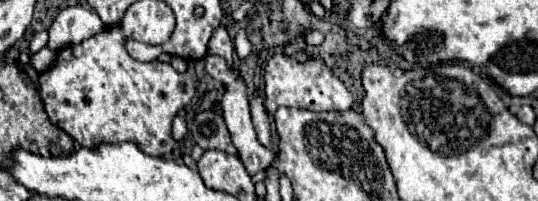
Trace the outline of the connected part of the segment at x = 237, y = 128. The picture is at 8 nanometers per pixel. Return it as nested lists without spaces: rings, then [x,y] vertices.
[[[207,56],[205,58],[205,70],[211,74],[211,76],[223,82],[225,84],[225,94],[221,98],[221,106],[223,106],[223,118],[225,118],[225,124],[231,132],[231,140],[233,144],[237,146],[239,150],[239,158],[245,166],[245,170],[253,176],[261,170],[265,170],[269,164],[273,164],[275,156],[273,152],[269,152],[255,136],[255,130],[253,130],[253,124],[251,124],[251,112],[249,112],[249,98],[247,98],[247,86],[245,86],[245,80],[241,78],[241,74],[237,72],[237,68],[229,68],[227,62],[221,58],[221,56]]]

